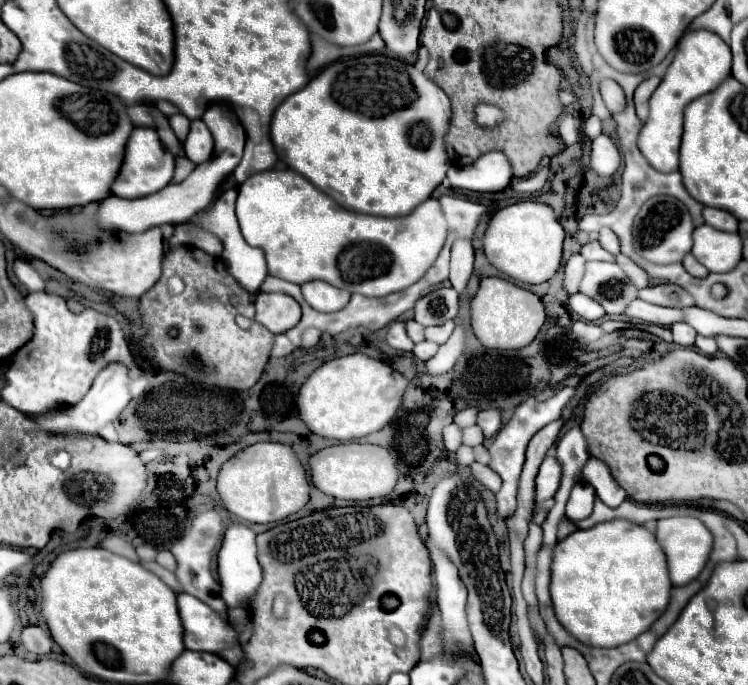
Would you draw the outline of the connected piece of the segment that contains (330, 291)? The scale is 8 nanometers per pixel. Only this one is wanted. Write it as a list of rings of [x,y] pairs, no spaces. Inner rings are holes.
[[[324,281],[304,283],[302,295],[316,311],[322,311],[322,313],[340,311],[350,299],[348,291],[340,291],[338,287],[332,287],[330,283],[324,283]]]

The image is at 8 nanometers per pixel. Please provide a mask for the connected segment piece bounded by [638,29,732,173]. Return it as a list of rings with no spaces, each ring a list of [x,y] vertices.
[[[704,29],[688,31],[680,39],[674,61],[670,63],[662,83],[658,85],[658,89],[650,99],[650,117],[644,123],[638,137],[638,147],[654,169],[664,173],[678,171],[678,151],[680,151],[686,105],[692,99],[706,95],[708,91],[714,91],[724,79],[730,77],[730,69],[732,69],[730,47],[716,33]]]

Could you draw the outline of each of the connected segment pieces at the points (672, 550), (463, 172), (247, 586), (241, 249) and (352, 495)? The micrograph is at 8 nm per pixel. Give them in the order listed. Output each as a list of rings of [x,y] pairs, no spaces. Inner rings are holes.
[[[670,517],[670,519],[660,519],[656,527],[656,537],[658,543],[662,545],[666,557],[668,557],[668,569],[670,569],[670,579],[674,585],[686,585],[694,581],[700,571],[704,569],[708,555],[712,551],[712,533],[700,519],[696,517]]]
[[[490,151],[466,167],[450,167],[448,179],[454,189],[504,191],[512,179],[512,167],[504,153]]]
[[[234,523],[226,529],[222,547],[218,551],[218,577],[220,577],[220,597],[228,607],[248,607],[250,599],[256,595],[262,583],[262,569],[256,559],[256,533],[248,525]]]
[[[226,189],[220,193],[220,197],[214,201],[212,209],[208,209],[198,221],[194,223],[184,223],[184,225],[176,225],[176,231],[174,235],[170,237],[170,249],[176,249],[180,245],[188,245],[190,239],[192,239],[192,231],[208,231],[212,235],[216,235],[222,245],[224,245],[224,251],[222,251],[222,259],[228,267],[228,271],[234,275],[236,281],[240,281],[240,285],[250,291],[250,293],[256,293],[260,289],[260,285],[264,283],[266,275],[268,275],[268,267],[266,267],[266,259],[264,259],[264,251],[262,249],[254,249],[250,247],[242,233],[240,233],[240,227],[238,227],[238,219],[236,219],[236,213],[234,213],[234,205],[236,205],[236,195],[238,191],[236,189]]]
[[[340,443],[326,447],[310,457],[310,473],[314,487],[318,487],[322,493],[350,501],[386,497],[392,493],[398,481],[396,455],[386,447],[370,443]]]

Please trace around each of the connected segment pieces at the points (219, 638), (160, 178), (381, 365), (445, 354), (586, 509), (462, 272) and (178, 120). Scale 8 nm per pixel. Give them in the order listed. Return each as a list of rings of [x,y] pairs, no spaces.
[[[180,593],[178,609],[184,621],[186,649],[220,653],[238,643],[238,633],[232,629],[232,625],[200,599]]]
[[[136,127],[136,131],[132,131],[132,135],[128,139],[126,153],[124,153],[124,165],[112,187],[114,195],[124,197],[124,199],[138,199],[138,197],[152,195],[152,193],[164,189],[174,177],[174,159],[176,157],[164,147],[164,143],[160,141],[160,137],[154,129]]]
[[[352,353],[320,365],[302,385],[296,405],[312,433],[336,441],[352,441],[386,427],[402,405],[408,379],[388,363]]]
[[[456,325],[450,339],[444,345],[440,345],[436,357],[426,361],[428,373],[430,375],[442,375],[442,373],[450,371],[462,353],[464,353],[464,327]]]
[[[586,481],[576,483],[576,487],[572,489],[572,495],[568,499],[568,505],[566,505],[566,517],[570,521],[586,519],[592,513],[594,499],[596,499],[596,493],[592,491],[592,485],[588,485]]]
[[[458,239],[452,245],[452,261],[450,261],[450,283],[462,295],[466,283],[474,269],[474,249],[468,239]]]
[[[176,113],[176,115],[170,117],[170,125],[172,125],[178,141],[184,141],[188,131],[190,131],[190,119],[186,115],[182,115],[182,113]]]

